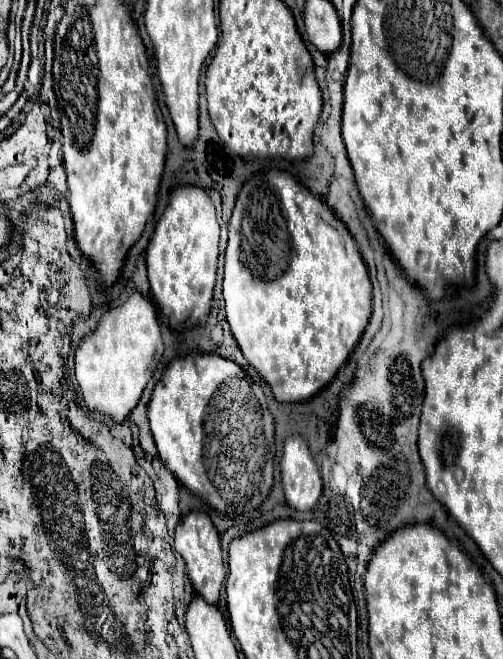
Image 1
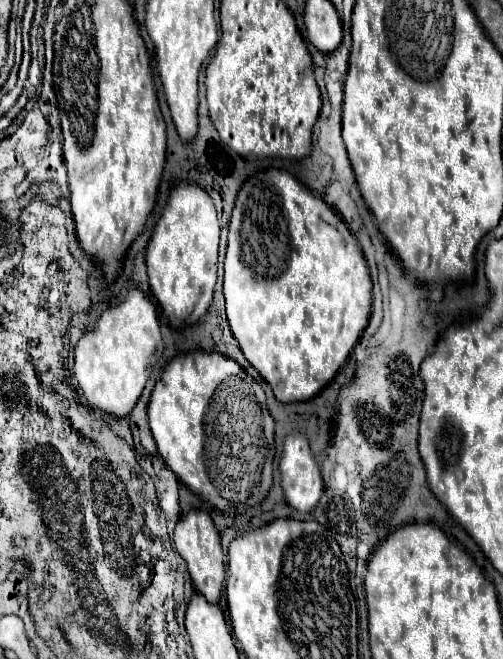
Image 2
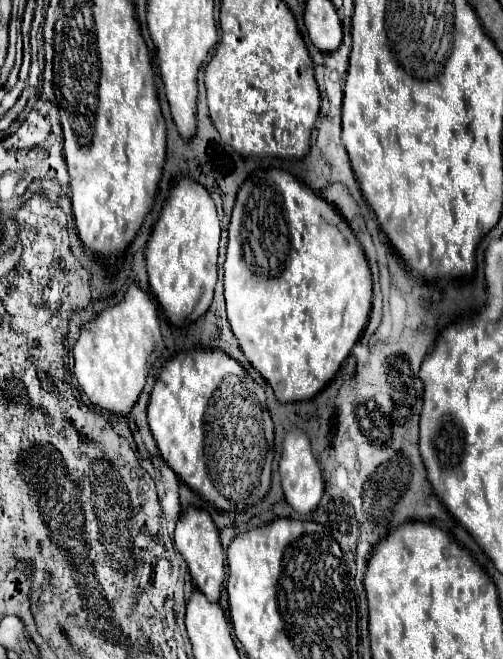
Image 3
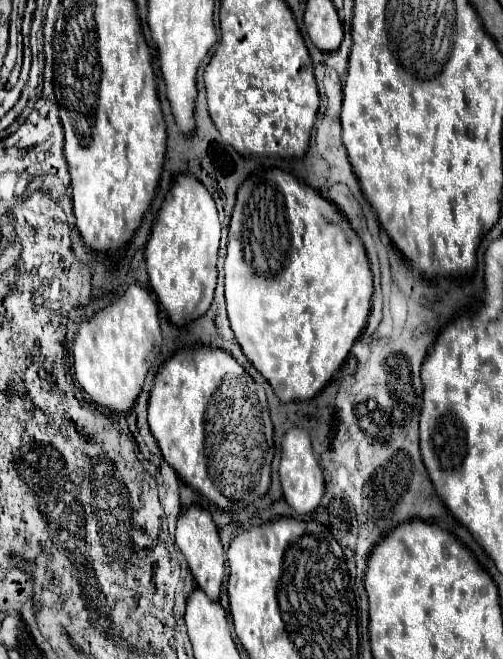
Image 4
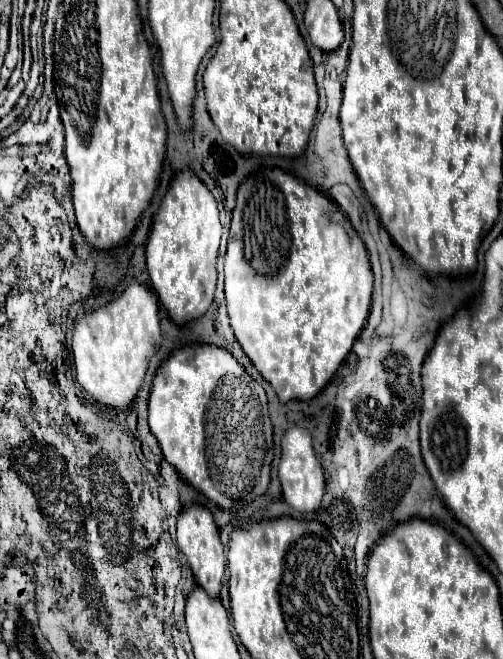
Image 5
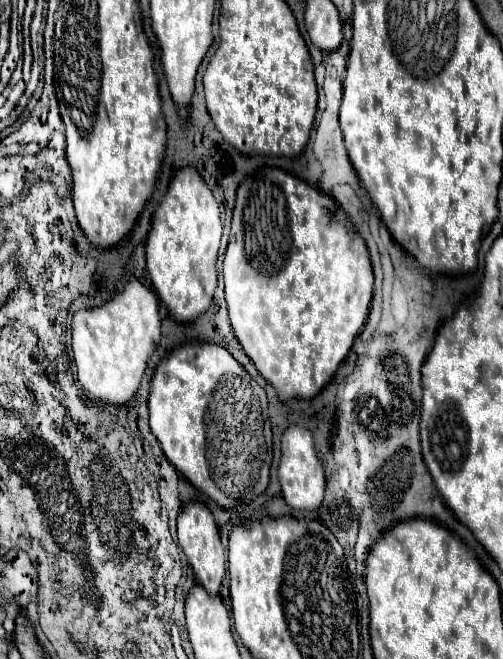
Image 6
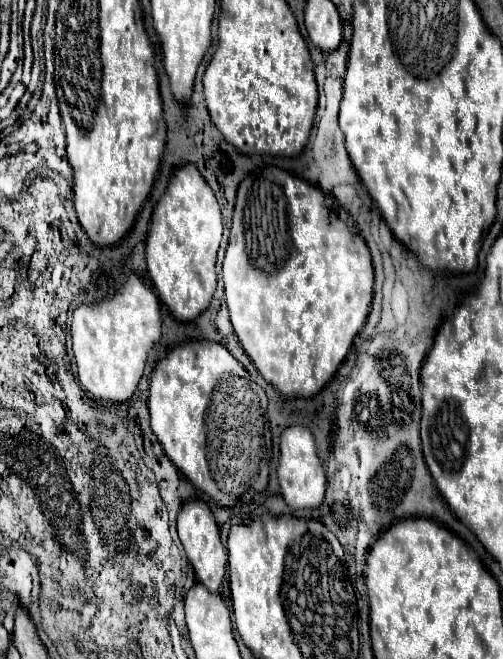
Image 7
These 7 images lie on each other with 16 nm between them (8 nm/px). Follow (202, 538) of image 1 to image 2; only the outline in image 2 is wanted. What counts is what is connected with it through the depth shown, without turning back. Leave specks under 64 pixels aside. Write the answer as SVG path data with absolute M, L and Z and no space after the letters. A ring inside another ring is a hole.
M190 510L186 516L182 516L174 532L174 548L186 560L194 590L202 594L210 604L216 604L220 598L220 588L226 578L226 572L224 572L224 554L220 546L220 534L214 528L212 518L206 512L198 512L198 510Z

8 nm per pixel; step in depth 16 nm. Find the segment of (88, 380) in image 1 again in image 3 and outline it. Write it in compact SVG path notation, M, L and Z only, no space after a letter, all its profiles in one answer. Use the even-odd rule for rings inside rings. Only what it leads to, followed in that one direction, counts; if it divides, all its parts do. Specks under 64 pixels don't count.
M130 286L122 302L108 306L92 324L82 328L74 346L74 376L86 402L116 416L126 416L134 408L162 348L164 344L154 298L138 286Z

